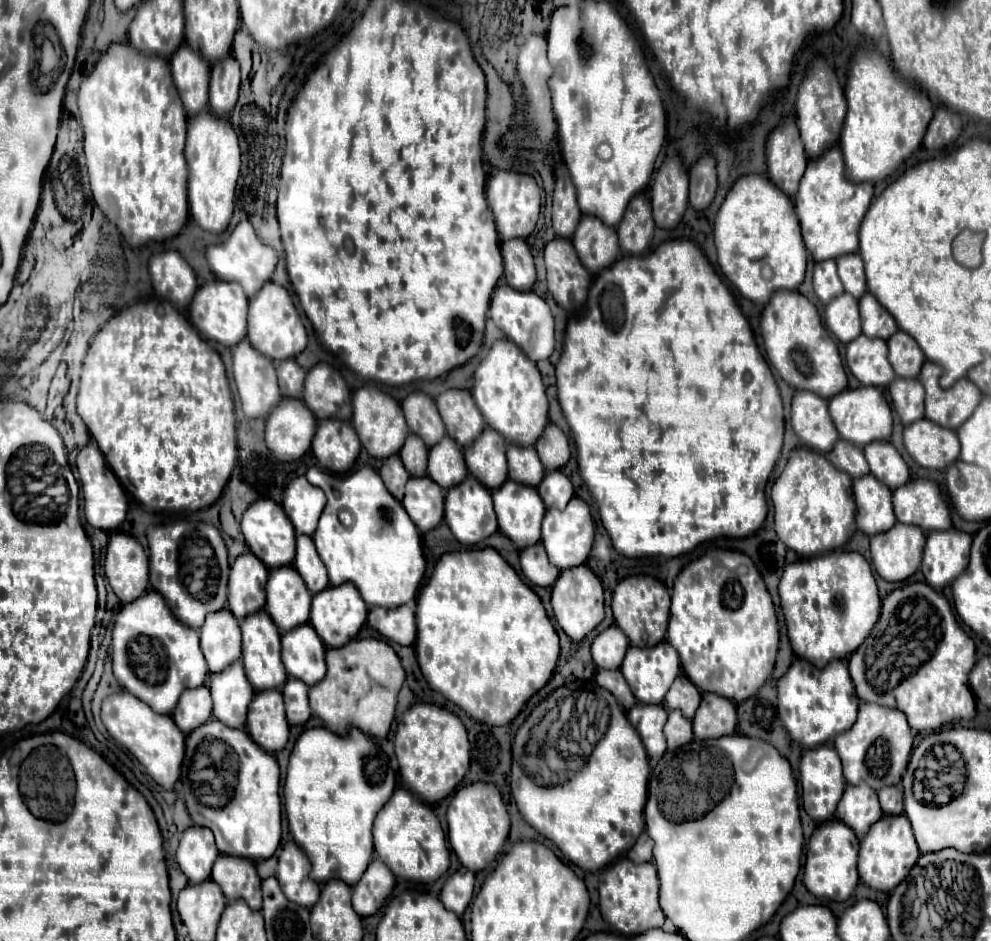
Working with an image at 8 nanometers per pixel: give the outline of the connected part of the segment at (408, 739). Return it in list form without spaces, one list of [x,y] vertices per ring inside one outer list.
[[[431,703],[409,707],[395,731],[395,755],[403,785],[423,803],[435,805],[445,799],[465,777],[469,769],[469,741],[461,719]]]

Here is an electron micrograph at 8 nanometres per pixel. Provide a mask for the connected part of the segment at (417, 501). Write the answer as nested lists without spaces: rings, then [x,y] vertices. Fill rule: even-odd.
[[[411,477],[405,485],[403,507],[419,531],[429,531],[443,519],[445,491],[431,477]]]

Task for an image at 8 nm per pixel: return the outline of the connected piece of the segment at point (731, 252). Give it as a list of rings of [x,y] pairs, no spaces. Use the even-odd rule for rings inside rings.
[[[745,175],[735,181],[715,219],[715,245],[721,273],[739,289],[743,297],[755,303],[765,305],[773,291],[799,289],[799,285],[803,283],[807,267],[807,249],[801,241],[801,225],[797,225],[797,215],[791,199],[785,197],[785,193],[781,193],[781,189],[777,189],[765,175]],[[765,263],[773,269],[771,279],[763,279],[761,275],[761,267]]]

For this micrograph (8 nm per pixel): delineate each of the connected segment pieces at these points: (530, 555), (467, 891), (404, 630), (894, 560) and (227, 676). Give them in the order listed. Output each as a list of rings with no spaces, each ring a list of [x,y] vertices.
[[[541,543],[529,545],[521,551],[521,569],[533,585],[541,587],[551,587],[559,575],[559,569],[547,559],[545,547]]]
[[[461,867],[457,869],[443,885],[441,889],[441,901],[445,905],[445,909],[457,913],[459,917],[463,915],[463,911],[467,909],[471,897],[473,897],[473,887],[475,887],[475,873]]]
[[[415,600],[405,605],[399,605],[397,609],[381,609],[371,607],[369,609],[369,625],[377,629],[383,637],[401,643],[401,645],[413,645],[417,627],[415,627]]]
[[[893,525],[889,533],[871,537],[871,559],[885,581],[903,581],[921,565],[925,533],[917,525]]]
[[[241,659],[229,665],[229,669],[209,675],[209,683],[213,697],[213,717],[229,727],[243,729],[253,687],[245,677]]]

